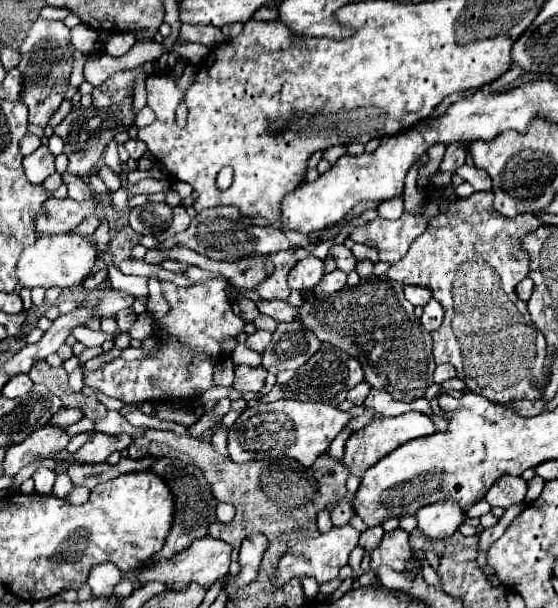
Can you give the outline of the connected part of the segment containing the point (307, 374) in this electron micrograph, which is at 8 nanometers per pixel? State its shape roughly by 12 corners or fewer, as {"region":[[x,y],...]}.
{"region":[[322,344],[280,372],[262,402],[292,398],[338,406],[364,380],[346,352]]}

